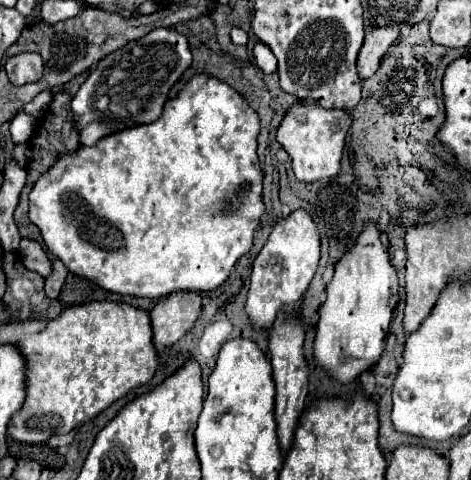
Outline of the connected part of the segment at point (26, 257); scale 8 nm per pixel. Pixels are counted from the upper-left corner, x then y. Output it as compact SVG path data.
M21 240L19 256L21 256L25 268L41 274L43 278L47 274L51 274L51 262L49 262L45 250L37 242L33 242L33 240Z

